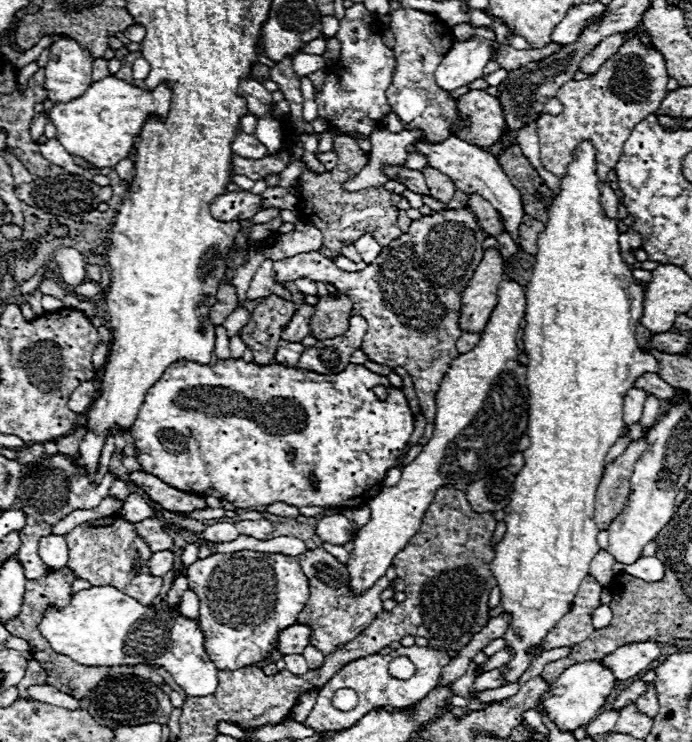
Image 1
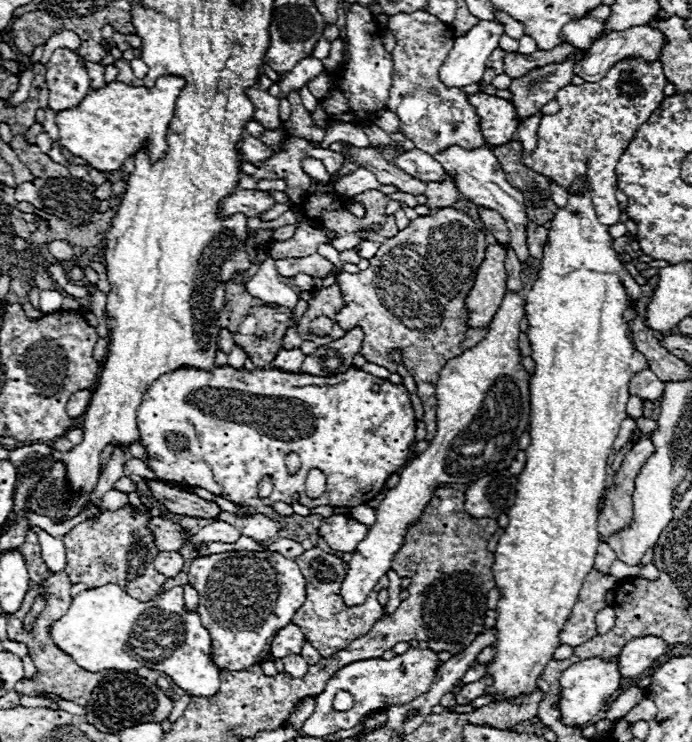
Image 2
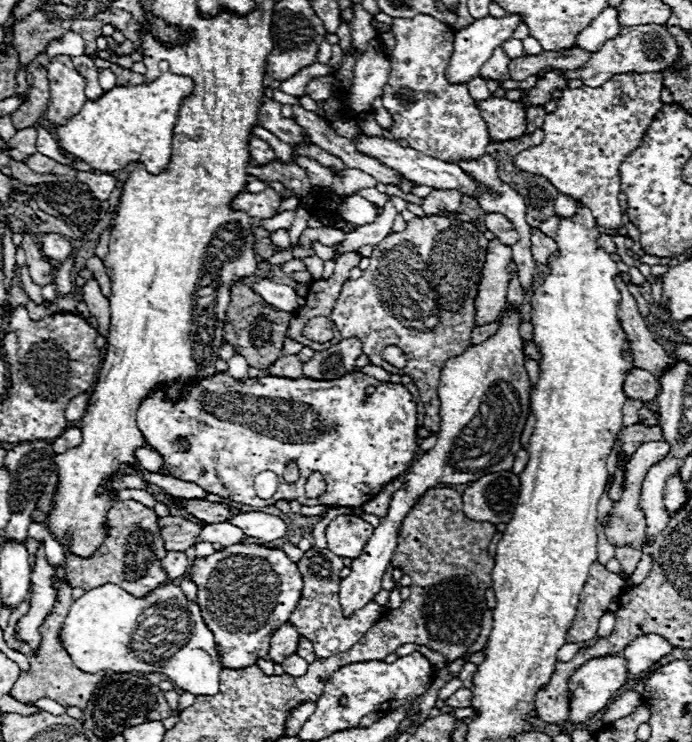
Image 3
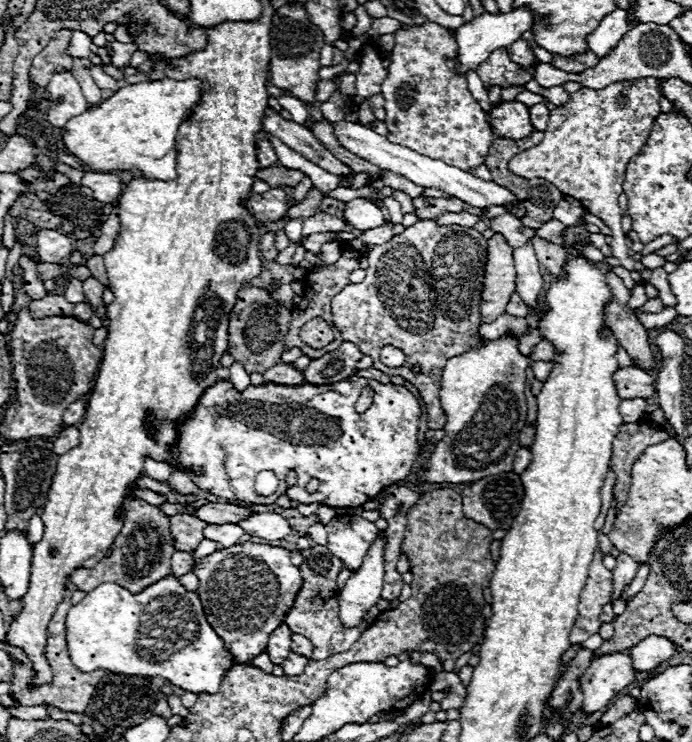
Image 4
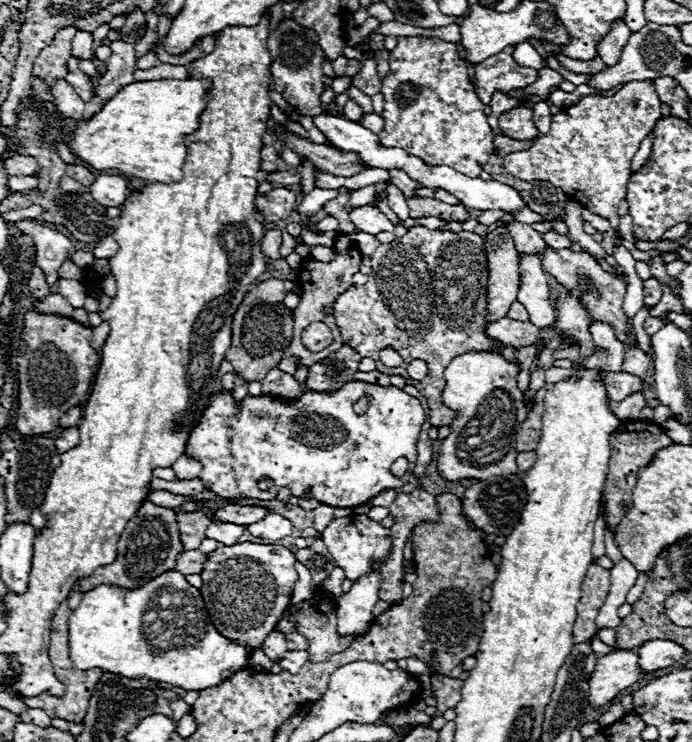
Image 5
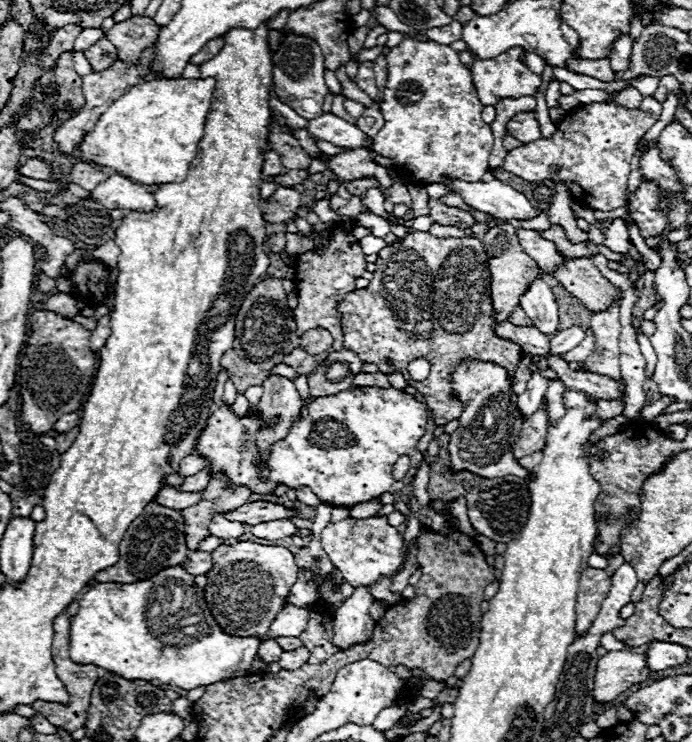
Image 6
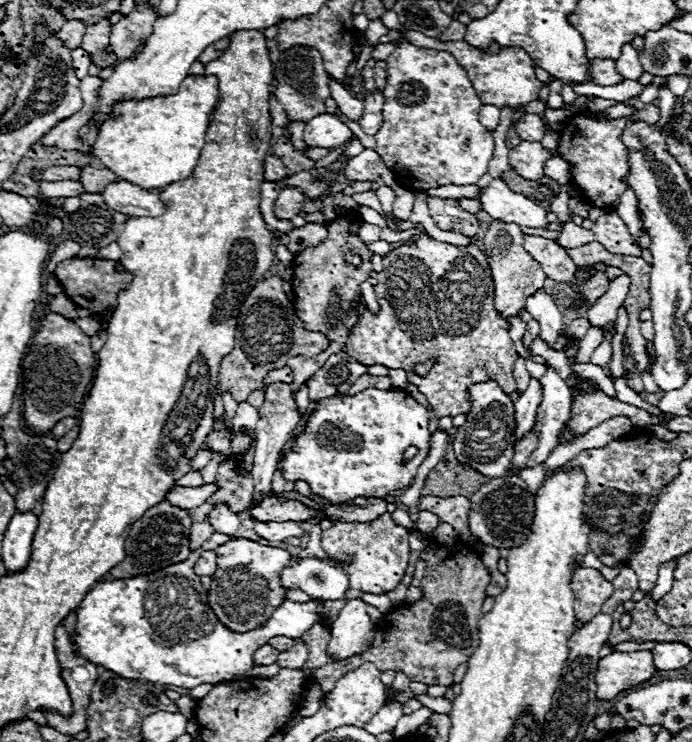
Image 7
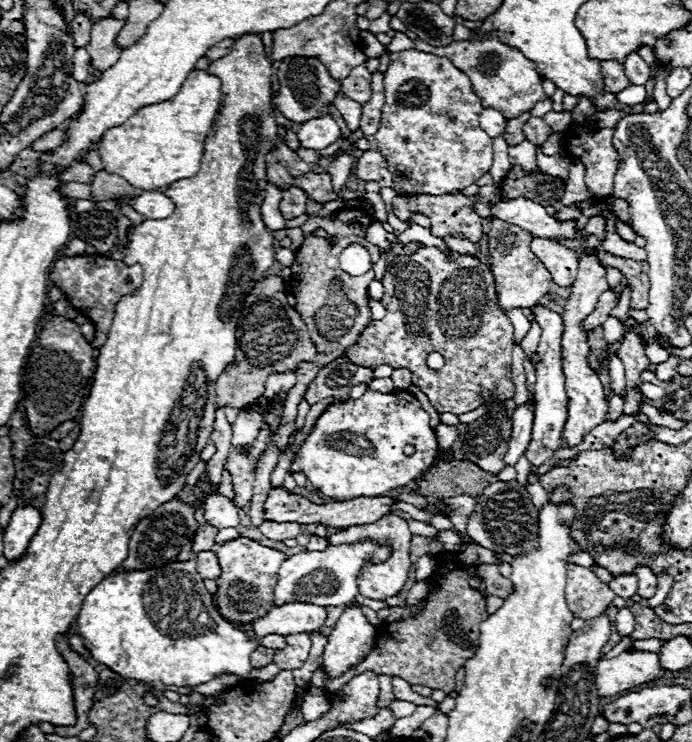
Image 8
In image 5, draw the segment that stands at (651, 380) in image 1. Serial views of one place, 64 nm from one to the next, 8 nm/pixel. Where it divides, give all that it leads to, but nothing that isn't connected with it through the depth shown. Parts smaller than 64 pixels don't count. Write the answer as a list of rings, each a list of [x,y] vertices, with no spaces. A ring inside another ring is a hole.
[[[604,372],[596,380],[602,380],[606,384],[606,396],[612,402],[622,402],[630,392],[640,390],[644,392],[644,382],[632,374],[626,372]]]

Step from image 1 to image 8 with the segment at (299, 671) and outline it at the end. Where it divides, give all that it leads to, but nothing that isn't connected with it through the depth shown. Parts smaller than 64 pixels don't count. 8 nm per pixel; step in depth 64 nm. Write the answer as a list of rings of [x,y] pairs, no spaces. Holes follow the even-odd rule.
[[[302,632],[296,636],[286,636],[286,648],[276,650],[276,664],[282,670],[294,670],[300,668],[308,656],[310,656],[310,648],[312,648],[312,632]]]

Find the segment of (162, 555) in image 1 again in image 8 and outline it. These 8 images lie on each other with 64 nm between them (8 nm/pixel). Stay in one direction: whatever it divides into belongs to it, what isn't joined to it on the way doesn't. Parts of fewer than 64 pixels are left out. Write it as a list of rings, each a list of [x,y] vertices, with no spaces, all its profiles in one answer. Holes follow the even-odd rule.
[[[208,550],[208,552],[200,552],[196,556],[196,562],[198,562],[198,572],[202,578],[210,578],[210,580],[218,580],[220,578],[220,562],[218,562],[218,556]]]

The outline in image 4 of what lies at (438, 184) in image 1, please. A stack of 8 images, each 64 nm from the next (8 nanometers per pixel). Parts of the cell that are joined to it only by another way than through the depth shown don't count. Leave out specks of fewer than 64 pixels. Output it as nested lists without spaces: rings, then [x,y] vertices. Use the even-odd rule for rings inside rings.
[[[414,198],[412,200],[414,204],[414,214],[418,218],[436,218],[436,216],[442,216],[446,212],[462,212],[464,210],[464,202],[458,200],[458,198]]]

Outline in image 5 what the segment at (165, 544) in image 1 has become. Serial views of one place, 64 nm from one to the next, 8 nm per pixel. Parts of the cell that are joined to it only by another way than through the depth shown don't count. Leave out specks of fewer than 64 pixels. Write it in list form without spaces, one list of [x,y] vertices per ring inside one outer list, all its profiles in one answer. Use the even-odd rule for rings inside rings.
[[[238,498],[232,500],[200,500],[204,506],[196,512],[182,512],[182,516],[178,516],[178,524],[180,524],[180,538],[186,550],[196,550],[200,546],[200,542],[206,538],[204,532],[208,528],[208,524],[212,522],[212,512],[216,512],[216,508],[224,508],[224,504],[238,504]]]

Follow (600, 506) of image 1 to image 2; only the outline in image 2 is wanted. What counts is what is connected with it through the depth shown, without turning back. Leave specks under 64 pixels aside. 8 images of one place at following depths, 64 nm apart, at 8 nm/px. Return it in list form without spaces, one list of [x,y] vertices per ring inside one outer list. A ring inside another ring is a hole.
[[[642,438],[640,442],[636,442],[628,450],[628,454],[622,462],[622,468],[616,472],[614,484],[608,490],[606,508],[598,516],[598,532],[604,538],[620,532],[620,528],[624,528],[632,522],[632,518],[634,518],[634,510],[632,510],[632,506],[634,506],[634,500],[632,500],[634,482],[636,482],[636,476],[640,474],[640,466],[654,452],[656,452],[654,444],[648,438]]]

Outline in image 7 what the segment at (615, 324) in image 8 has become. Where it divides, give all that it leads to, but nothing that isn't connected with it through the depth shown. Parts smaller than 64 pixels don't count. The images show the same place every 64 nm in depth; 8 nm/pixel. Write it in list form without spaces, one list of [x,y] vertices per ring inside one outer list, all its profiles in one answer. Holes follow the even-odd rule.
[[[609,325],[607,326],[607,332],[604,336],[602,343],[598,346],[591,357],[591,363],[600,366],[606,376],[609,376],[609,361],[612,356],[612,340],[616,334],[616,326]]]

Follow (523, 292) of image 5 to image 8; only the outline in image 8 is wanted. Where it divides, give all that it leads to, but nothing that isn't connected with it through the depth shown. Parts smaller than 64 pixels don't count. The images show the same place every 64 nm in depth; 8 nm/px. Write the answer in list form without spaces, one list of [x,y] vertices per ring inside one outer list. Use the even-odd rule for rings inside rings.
[[[534,306],[532,308],[536,322],[542,330],[540,336],[540,346],[538,346],[538,356],[540,362],[536,364],[536,408],[534,408],[534,422],[532,422],[532,440],[526,452],[526,458],[532,466],[542,466],[546,460],[552,458],[552,454],[562,446],[562,430],[568,418],[568,396],[564,388],[564,374],[562,374],[562,358],[560,358],[560,342],[562,342],[562,332],[564,332],[564,320],[560,314],[544,308],[544,306]]]

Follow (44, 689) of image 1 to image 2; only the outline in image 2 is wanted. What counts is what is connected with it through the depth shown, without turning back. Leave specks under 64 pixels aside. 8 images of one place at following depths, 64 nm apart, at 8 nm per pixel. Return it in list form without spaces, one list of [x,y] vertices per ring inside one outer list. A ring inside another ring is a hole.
[[[44,694],[44,696],[50,696],[62,710],[66,710],[66,712],[72,712],[72,714],[78,714],[78,716],[82,716],[84,714],[84,708],[82,706],[78,706],[78,704],[74,704],[74,702],[68,702],[68,700],[62,700],[62,698],[56,698],[56,696],[52,696],[52,694]]]

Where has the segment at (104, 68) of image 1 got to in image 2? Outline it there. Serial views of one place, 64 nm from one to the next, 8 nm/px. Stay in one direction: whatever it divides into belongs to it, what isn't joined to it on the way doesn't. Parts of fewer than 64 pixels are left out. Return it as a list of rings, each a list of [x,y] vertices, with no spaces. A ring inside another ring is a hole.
[[[80,58],[80,62],[84,64],[84,68],[86,68],[88,76],[90,76],[90,90],[102,88],[102,84],[104,84],[104,66],[94,64],[94,62],[88,62],[84,58]]]

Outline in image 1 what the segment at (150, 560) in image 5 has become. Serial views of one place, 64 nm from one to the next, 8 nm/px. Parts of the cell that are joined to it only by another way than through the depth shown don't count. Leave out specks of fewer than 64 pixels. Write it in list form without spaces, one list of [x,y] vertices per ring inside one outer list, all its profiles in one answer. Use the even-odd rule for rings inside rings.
[[[114,514],[84,522],[72,528],[64,540],[68,544],[68,568],[72,568],[76,578],[88,580],[92,586],[114,586],[140,600],[140,604],[152,604],[160,594],[162,578],[152,576],[148,568],[148,556],[152,556],[152,550],[138,536],[136,524],[126,522],[124,516]]]

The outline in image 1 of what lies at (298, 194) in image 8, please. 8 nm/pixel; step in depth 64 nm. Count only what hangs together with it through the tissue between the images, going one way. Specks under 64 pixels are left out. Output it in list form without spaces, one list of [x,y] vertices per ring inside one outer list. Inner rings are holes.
[[[246,190],[226,192],[212,202],[212,216],[220,222],[246,220],[262,210],[262,196]]]

